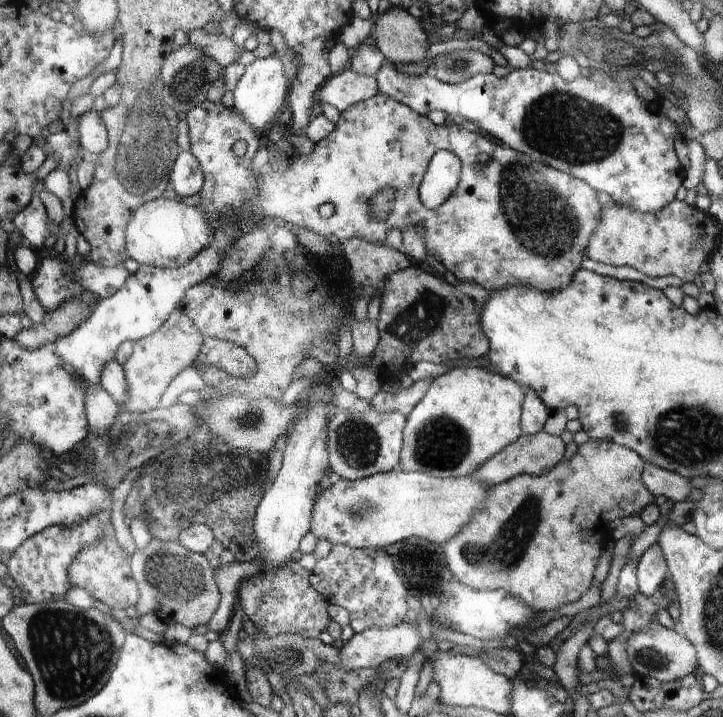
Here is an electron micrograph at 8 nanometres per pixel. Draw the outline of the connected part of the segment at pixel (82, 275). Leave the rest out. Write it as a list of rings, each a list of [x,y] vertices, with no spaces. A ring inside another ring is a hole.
[[[83,260],[79,265],[79,281],[99,299],[108,298],[120,290],[131,274],[124,263],[120,266],[101,267],[90,260]]]

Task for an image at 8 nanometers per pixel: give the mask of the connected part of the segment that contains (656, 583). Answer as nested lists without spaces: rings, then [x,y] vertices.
[[[651,541],[646,552],[638,559],[636,568],[636,580],[638,583],[638,595],[649,598],[660,590],[664,580],[668,578],[669,570],[667,559],[656,542]]]

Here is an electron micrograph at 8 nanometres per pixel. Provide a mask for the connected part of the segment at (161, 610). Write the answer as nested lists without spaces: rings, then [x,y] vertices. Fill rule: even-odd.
[[[152,536],[150,542],[143,549],[136,549],[130,557],[130,568],[139,588],[140,600],[135,604],[135,607],[136,612],[141,616],[154,611],[158,618],[169,623],[179,622],[196,632],[205,630],[206,624],[210,622],[212,616],[217,614],[221,594],[216,592],[216,582],[212,576],[214,572],[208,566],[208,560],[204,556],[200,556],[200,553],[188,552],[187,547],[176,539],[163,540]]]

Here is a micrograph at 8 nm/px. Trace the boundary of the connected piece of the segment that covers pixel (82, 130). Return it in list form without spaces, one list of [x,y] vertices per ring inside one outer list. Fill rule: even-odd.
[[[90,110],[84,114],[78,123],[80,149],[90,154],[100,154],[108,146],[108,133],[102,120],[101,112]]]

